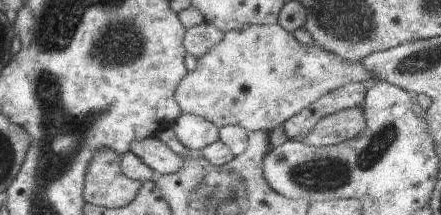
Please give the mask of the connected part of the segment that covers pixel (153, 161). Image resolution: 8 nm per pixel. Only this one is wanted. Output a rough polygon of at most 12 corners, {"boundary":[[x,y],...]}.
{"boundary":[[156,136],[133,140],[137,155],[158,175],[177,173],[184,157]]}

